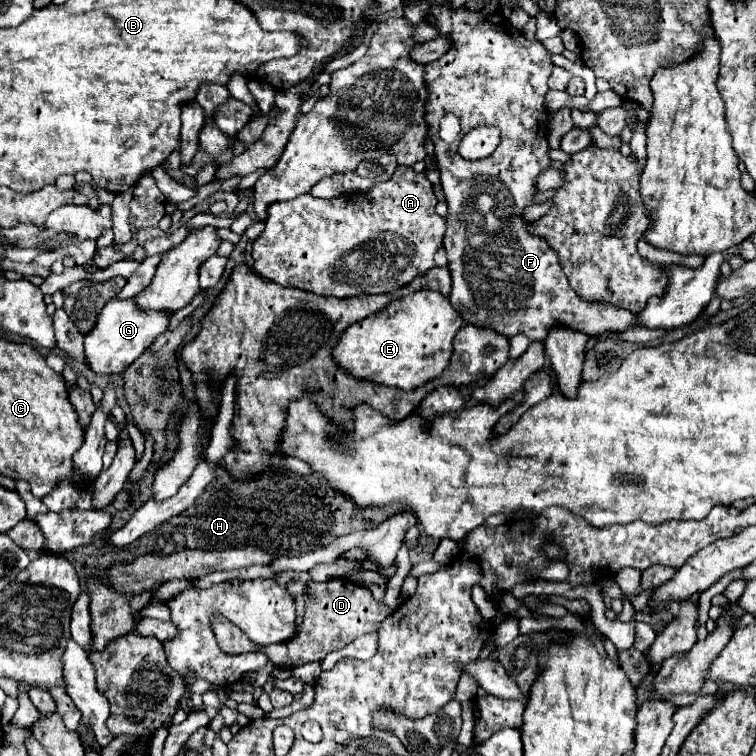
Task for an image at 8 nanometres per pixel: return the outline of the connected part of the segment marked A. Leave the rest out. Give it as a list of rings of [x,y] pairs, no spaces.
[[[399,166],[391,180],[375,184],[373,190],[365,194],[339,196],[331,200],[303,194],[295,200],[273,204],[263,234],[253,242],[253,270],[267,280],[307,290],[317,296],[349,298],[389,294],[435,266],[433,254],[441,246],[445,234],[445,218],[435,212],[435,204],[437,198],[431,182],[407,166]]]

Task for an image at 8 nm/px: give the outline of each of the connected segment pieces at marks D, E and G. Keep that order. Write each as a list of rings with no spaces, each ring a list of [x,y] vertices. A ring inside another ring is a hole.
[[[341,578],[323,582],[323,584],[311,582],[309,596],[305,596],[305,604],[307,608],[305,608],[305,620],[303,620],[301,634],[289,642],[271,644],[263,648],[269,660],[277,668],[293,670],[307,662],[315,662],[315,660],[321,662],[329,652],[347,646],[351,640],[363,634],[369,634],[369,632],[377,632],[381,622],[391,614],[385,604],[381,608],[381,604],[373,600],[367,588],[353,584],[351,580],[341,580]]]
[[[421,290],[401,300],[393,300],[381,312],[351,324],[341,334],[337,346],[333,348],[333,360],[341,370],[345,370],[357,380],[369,380],[369,382],[383,384],[389,388],[399,388],[399,390],[415,390],[427,384],[429,380],[441,376],[441,372],[447,368],[451,360],[451,342],[453,342],[453,336],[457,334],[457,328],[461,326],[465,326],[465,322],[461,320],[461,316],[457,316],[455,308],[449,304],[445,296],[433,290]]]
[[[109,300],[97,316],[95,328],[85,336],[85,362],[97,376],[121,374],[129,364],[133,364],[153,340],[165,332],[169,326],[169,312],[145,312],[133,306],[133,300]]]

